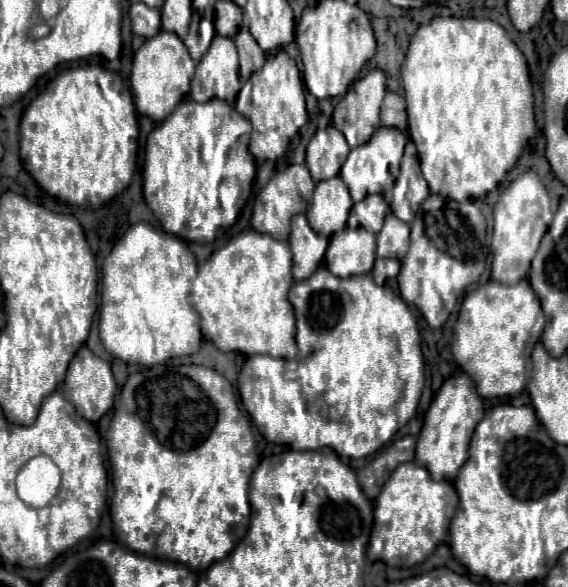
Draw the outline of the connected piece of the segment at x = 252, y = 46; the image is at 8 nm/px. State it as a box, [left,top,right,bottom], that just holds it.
[233,27,265,81]

